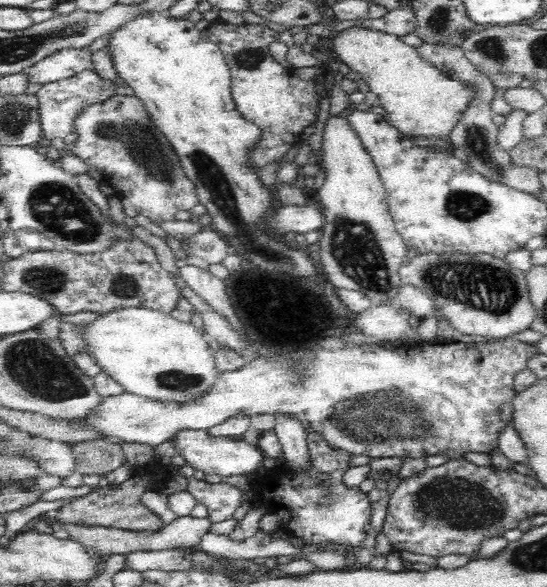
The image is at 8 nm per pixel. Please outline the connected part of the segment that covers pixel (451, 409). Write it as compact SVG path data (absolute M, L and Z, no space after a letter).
M335 338L331 340L323 340L323 344L318 346L318 349L311 350L303 358L302 365L299 371L303 372L294 376L291 373L291 366L275 365L275 362L266 362L265 360L249 361L245 363L239 370L231 372L220 372L215 380L208 386L206 391L203 391L198 397L186 400L185 402L175 401L157 401L155 399L143 398L136 394L121 393L115 396L107 396L103 398L101 406L97 408L95 414L91 414L88 418L80 420L87 423L96 430L103 432L112 440L122 440L125 442L138 442L138 444L149 444L149 446L159 446L163 442L171 441L177 434L187 430L207 431L209 428L218 426L228 422L231 418L244 414L251 418L253 416L267 414L277 417L277 414L284 414L285 417L295 419L297 423L301 423L307 435L317 435L321 441L325 442L328 449L353 456L369 456L369 458L385 458L385 457L402 457L403 458L421 458L421 460L429 460L436 462L440 456L447 456L449 459L465 459L469 452L475 454L486 454L488 457L497 452L499 449L499 440L501 434L512 424L512 398L516 393L514 387L514 374L526 367L530 354L528 353L528 344L517 339L495 339L485 340L478 343L463 343L459 341L448 341L445 343L434 343L430 341L415 342L411 345L403 343L401 348L397 350L385 350L381 345L372 346L357 346L348 348L342 345L341 341Z

